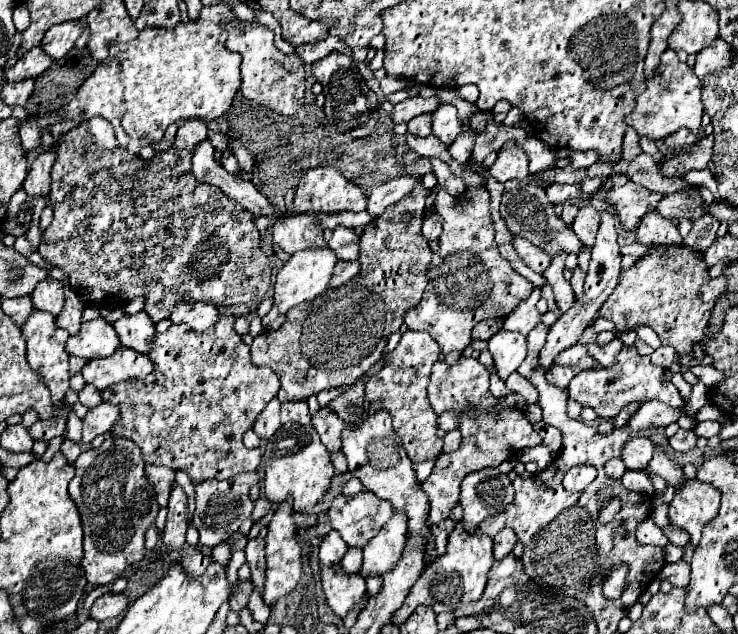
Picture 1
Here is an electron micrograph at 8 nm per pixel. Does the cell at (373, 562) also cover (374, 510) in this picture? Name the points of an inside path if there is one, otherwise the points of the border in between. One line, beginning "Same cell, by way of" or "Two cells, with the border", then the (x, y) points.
Two cells, with the border (363, 549), (372, 538), (376, 537), (376, 534), (380, 532), (395, 513)

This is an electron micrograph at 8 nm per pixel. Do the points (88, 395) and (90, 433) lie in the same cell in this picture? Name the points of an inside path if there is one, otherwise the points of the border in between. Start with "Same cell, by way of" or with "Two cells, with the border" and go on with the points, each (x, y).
Two cells, with the border (89, 409), (93, 408), (95, 405), (97, 405), (97, 403), (102, 403), (103, 401)

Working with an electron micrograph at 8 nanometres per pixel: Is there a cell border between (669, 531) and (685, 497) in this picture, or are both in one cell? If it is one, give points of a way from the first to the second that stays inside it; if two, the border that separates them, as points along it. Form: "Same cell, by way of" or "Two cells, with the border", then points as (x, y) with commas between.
Two cells, with the border (669, 524), (678, 526), (678, 528), (682, 528), (682, 530), (688, 532), (688, 534), (690, 535), (690, 543)

